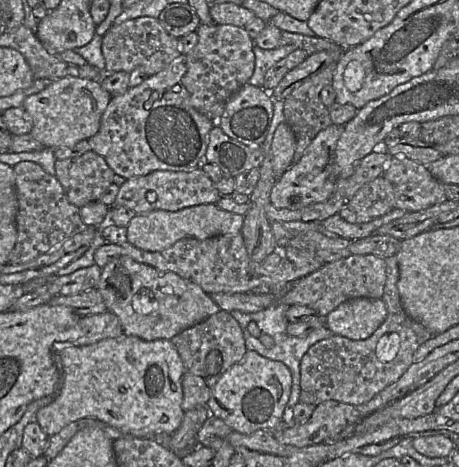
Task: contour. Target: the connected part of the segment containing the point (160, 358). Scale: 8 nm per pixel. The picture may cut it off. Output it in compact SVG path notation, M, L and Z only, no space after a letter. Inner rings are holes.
M121 335L118 338L103 339L94 344L85 346L55 346L53 352L59 370L58 389L55 391L55 400L39 409L37 412L37 424L49 437L59 433L68 424L83 418L97 419L103 424L117 429L123 435L147 439L152 439L156 434L173 434L180 427L185 414L181 406L183 400L182 376L184 373L184 366L177 350L170 340L159 339L144 341L135 336Z

